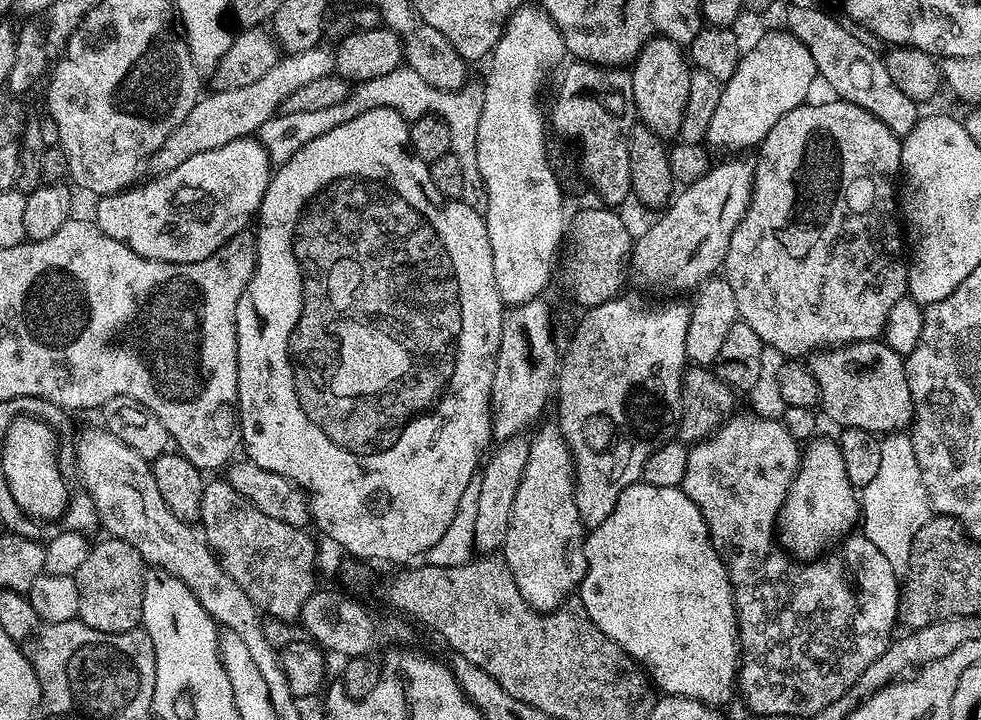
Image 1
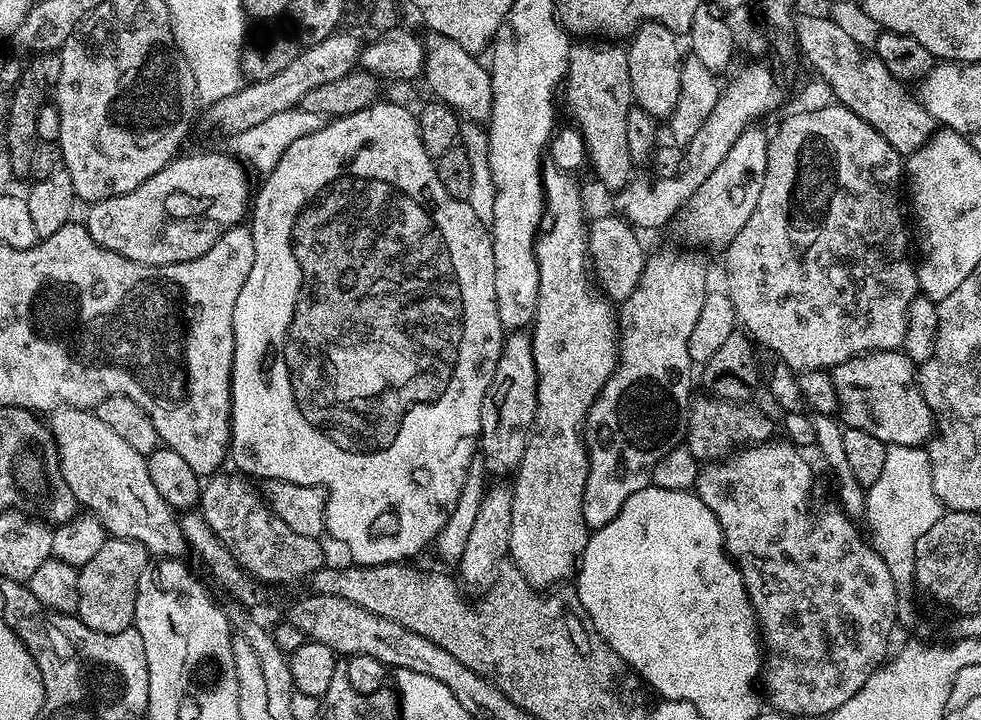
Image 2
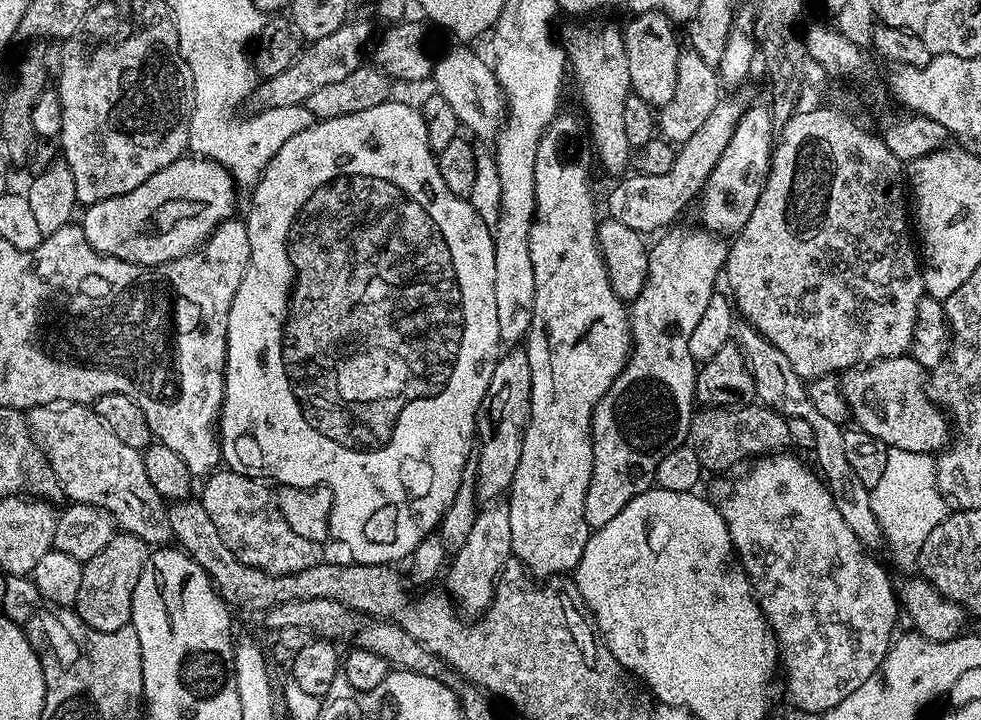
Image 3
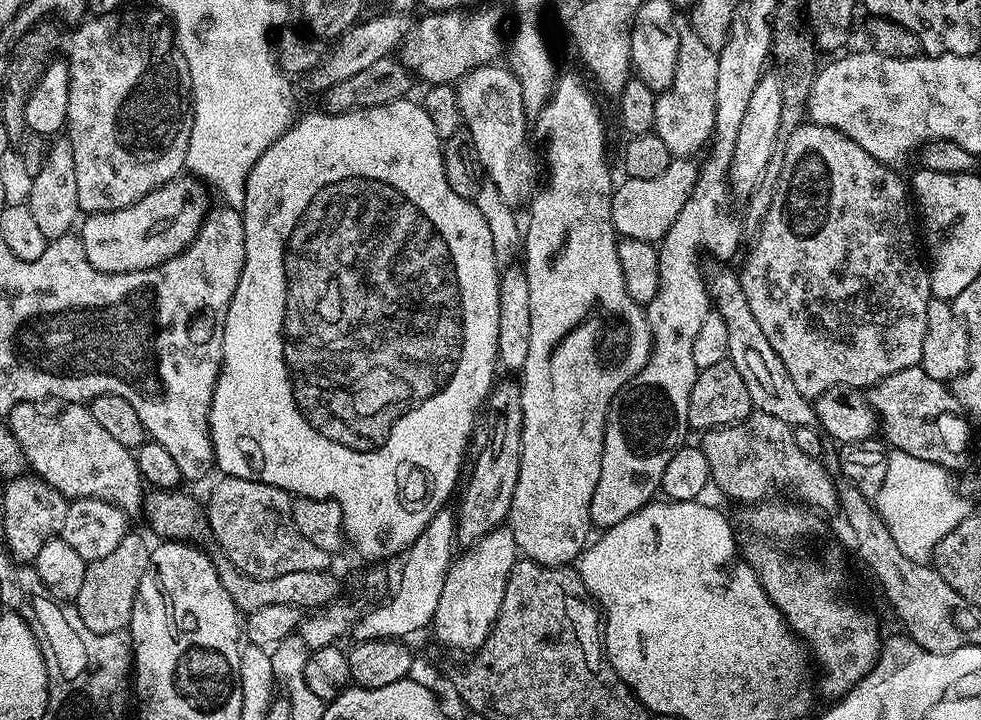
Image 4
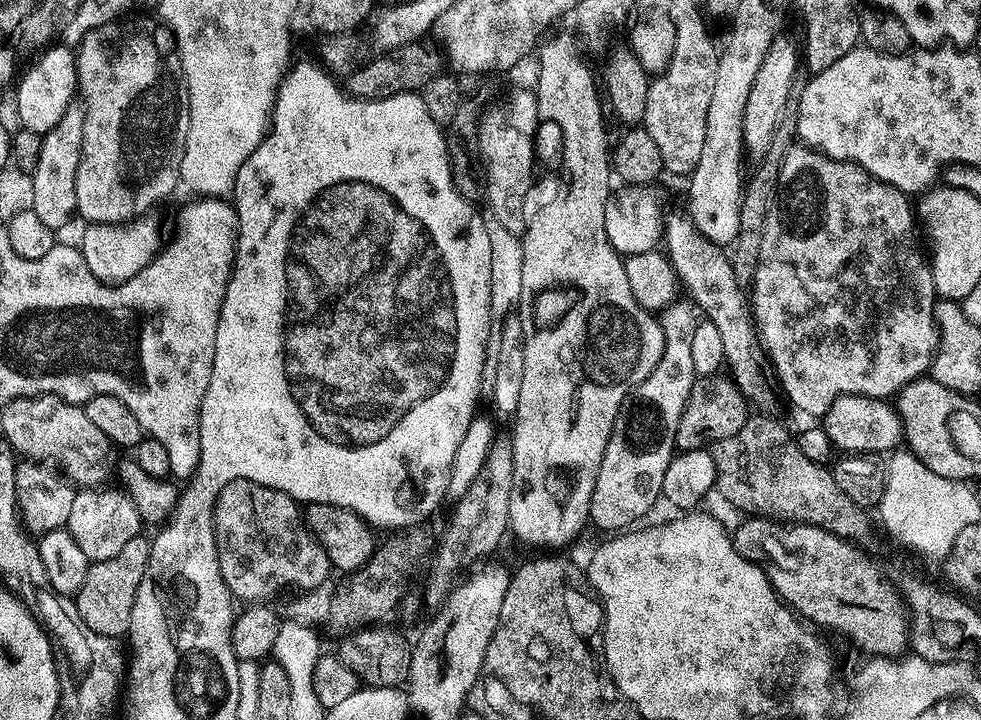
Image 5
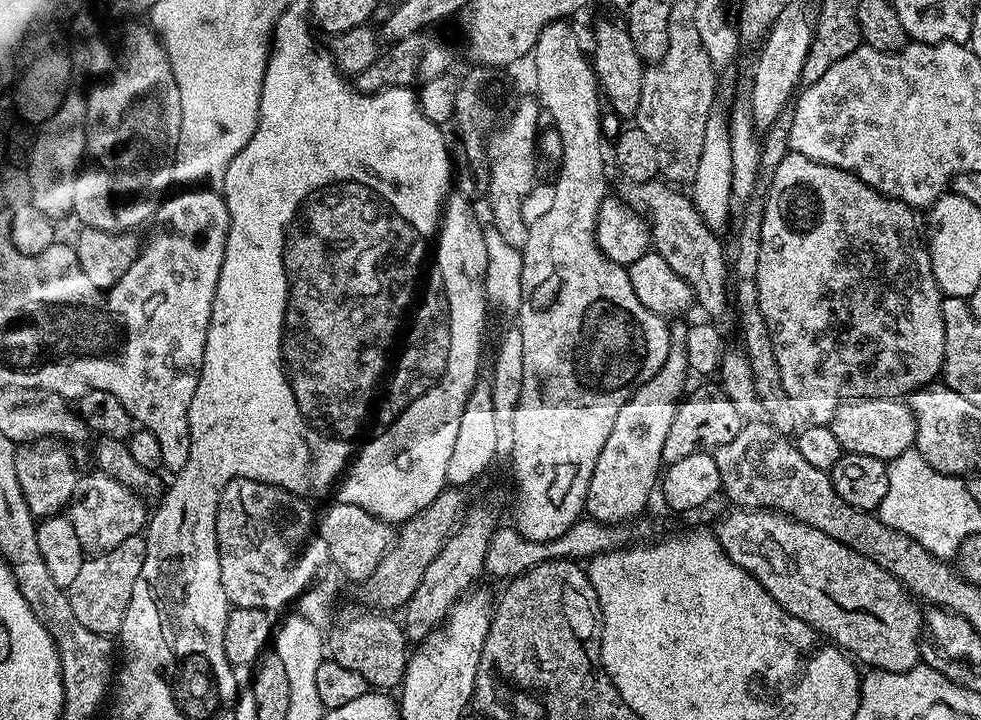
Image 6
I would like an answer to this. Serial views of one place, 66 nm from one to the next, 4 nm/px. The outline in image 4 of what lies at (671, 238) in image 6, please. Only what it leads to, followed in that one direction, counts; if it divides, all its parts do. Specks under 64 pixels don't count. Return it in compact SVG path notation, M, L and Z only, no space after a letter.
M718 270L708 276L708 295L713 309L726 323L728 359L750 390L753 407L760 412L771 414L792 427L810 425L815 427L816 409L804 395L799 394L797 387L790 381L782 360L774 350L772 339L763 326L760 318L753 315L748 299L739 280L733 271Z

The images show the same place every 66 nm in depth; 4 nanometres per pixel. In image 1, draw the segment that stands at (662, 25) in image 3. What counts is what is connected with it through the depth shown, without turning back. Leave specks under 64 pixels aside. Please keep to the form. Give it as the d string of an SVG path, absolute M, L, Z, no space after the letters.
M658 36L646 42L644 49L636 55L630 65L636 115L654 134L665 138L679 137L682 118L686 114L686 98L690 98L690 78L693 69L686 59L681 45L665 36Z

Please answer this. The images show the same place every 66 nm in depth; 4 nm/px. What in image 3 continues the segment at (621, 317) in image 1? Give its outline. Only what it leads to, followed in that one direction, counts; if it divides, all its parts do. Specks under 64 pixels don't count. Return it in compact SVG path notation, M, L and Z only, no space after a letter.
M672 226L648 250L648 277L636 299L630 304L630 323L634 347L628 365L606 390L606 394L592 411L592 449L594 470L586 490L586 522L589 529L606 526L630 498L653 487L656 483L658 462L687 441L696 400L698 361L690 354L690 334L706 311L706 302L714 295L716 275L721 275L728 258L729 241L709 232L703 226L680 228Z

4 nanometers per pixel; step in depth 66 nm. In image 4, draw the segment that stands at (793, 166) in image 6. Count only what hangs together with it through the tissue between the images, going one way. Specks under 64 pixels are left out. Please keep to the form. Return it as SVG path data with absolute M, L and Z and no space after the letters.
M804 122L794 130L789 141L782 145L782 153L784 161L776 177L773 202L758 231L761 246L769 248L768 257L760 264L759 252L750 251L738 275L753 315L764 322L772 320L770 337L773 348L781 358L790 381L797 387L799 394L815 398L826 390L843 384L849 388L867 390L882 378L898 374L898 370L917 367L922 358L922 342L926 342L926 306L934 297L928 268L922 256L920 261L920 256L916 253L916 236L912 233L912 220L908 217L910 192L905 181L904 184L900 181L900 176L896 173L899 171L893 170L889 165L879 164L874 157L866 154L866 150L862 150L862 146L858 146L858 142L846 138L838 130L811 122Z

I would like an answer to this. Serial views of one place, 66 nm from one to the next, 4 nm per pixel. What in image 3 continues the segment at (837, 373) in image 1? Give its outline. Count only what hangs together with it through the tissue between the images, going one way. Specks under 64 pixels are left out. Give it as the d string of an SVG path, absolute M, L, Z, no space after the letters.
M912 355L875 360L872 364L850 368L839 381L855 427L866 434L874 434L874 438L882 438L889 448L936 454L949 443L949 417L929 396L926 370Z

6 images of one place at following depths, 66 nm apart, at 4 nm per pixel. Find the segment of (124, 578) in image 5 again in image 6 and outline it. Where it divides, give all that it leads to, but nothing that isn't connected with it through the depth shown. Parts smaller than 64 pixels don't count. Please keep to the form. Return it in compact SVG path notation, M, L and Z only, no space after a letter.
M143 535L131 536L122 542L122 546L114 546L114 550L98 552L84 559L81 573L66 591L74 618L78 618L86 630L94 630L94 634L109 638L119 633L126 618L126 606L130 606L130 594L134 594L134 582L140 580L146 562L147 545Z

